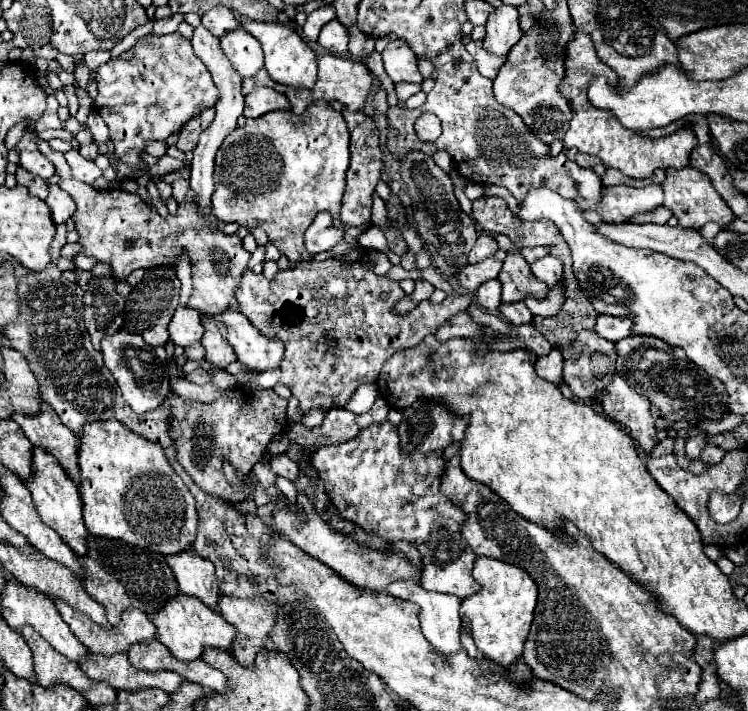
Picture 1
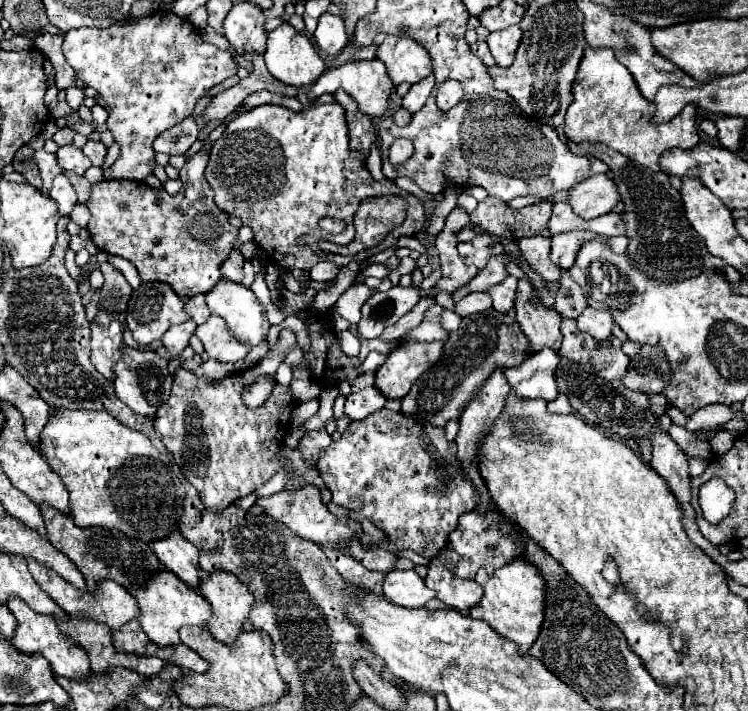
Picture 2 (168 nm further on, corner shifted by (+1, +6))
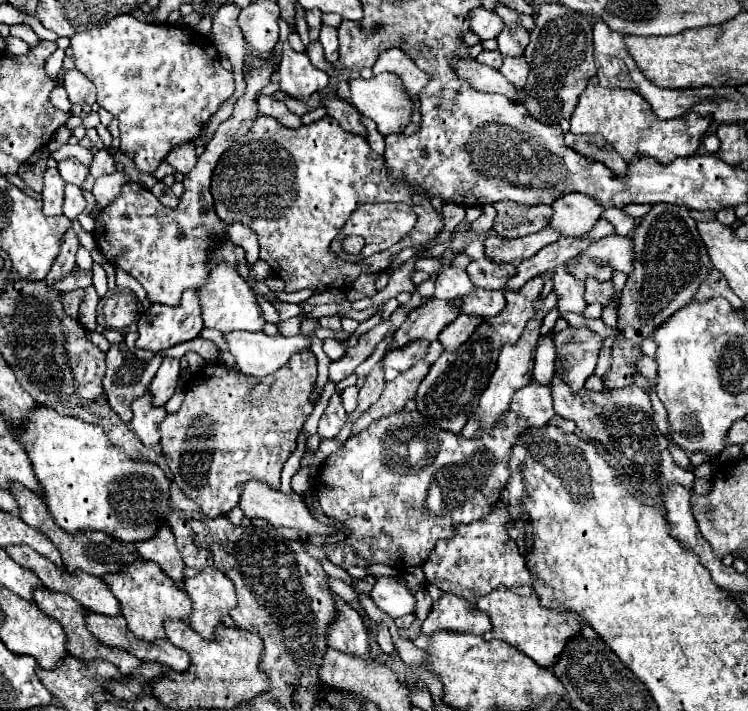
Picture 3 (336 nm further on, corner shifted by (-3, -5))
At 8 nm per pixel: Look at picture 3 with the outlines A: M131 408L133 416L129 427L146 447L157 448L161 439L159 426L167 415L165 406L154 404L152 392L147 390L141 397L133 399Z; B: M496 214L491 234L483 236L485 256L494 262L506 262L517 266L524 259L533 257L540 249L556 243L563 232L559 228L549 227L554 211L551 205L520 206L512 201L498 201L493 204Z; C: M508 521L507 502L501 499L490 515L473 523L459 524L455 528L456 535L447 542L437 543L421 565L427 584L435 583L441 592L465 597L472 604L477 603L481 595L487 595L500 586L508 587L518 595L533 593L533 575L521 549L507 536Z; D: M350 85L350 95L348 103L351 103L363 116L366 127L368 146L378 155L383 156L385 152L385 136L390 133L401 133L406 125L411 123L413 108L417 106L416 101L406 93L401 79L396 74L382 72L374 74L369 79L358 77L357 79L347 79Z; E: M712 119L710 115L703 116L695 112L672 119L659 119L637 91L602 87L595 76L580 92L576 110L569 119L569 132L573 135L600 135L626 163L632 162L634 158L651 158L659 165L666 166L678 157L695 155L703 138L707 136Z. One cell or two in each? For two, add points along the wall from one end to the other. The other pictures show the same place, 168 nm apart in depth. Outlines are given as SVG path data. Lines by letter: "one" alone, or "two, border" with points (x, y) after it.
A: one
B: two, border (548, 226), (515, 238), (504, 238), (493, 233), (491, 234)
C: one
D: two, border (363, 118), (368, 117), (371, 119), (376, 124), (377, 130), (384, 136)
E: one

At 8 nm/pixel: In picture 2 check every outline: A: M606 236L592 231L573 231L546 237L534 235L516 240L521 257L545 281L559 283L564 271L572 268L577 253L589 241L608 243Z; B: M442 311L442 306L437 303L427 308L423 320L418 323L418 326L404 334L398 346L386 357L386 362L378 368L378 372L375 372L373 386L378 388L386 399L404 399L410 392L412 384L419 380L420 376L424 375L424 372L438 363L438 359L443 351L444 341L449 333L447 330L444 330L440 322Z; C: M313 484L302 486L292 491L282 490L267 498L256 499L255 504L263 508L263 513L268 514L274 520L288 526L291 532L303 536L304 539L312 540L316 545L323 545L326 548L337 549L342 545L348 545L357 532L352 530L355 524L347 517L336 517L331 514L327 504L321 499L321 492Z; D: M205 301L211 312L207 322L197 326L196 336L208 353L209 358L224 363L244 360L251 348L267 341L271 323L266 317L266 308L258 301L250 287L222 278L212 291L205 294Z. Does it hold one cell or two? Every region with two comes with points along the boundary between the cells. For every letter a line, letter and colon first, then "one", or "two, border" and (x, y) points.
A: two, border (551, 237), (549, 258), (566, 269)
B: two, border (443, 341), (421, 341), (400, 342)
C: one
D: two, border (211, 314), (216, 313), (240, 340), (246, 342), (251, 347)

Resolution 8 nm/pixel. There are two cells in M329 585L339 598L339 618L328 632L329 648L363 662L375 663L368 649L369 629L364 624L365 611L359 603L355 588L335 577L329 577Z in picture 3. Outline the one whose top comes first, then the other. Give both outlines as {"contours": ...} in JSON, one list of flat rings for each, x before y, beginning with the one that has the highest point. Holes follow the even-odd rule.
{"contours":[[[329,577,329,585,338,598,345,600,347,603,350,603,350,605,352,605,355,610,360,612,361,615,365,615,364,608,362,608,359,603,359,597,357,597,355,588,352,588,352,586,349,584,335,577]],[[339,598,339,618,328,632,328,646,363,662,373,662,368,649,369,629,365,627,364,615,355,610,350,603]]]}

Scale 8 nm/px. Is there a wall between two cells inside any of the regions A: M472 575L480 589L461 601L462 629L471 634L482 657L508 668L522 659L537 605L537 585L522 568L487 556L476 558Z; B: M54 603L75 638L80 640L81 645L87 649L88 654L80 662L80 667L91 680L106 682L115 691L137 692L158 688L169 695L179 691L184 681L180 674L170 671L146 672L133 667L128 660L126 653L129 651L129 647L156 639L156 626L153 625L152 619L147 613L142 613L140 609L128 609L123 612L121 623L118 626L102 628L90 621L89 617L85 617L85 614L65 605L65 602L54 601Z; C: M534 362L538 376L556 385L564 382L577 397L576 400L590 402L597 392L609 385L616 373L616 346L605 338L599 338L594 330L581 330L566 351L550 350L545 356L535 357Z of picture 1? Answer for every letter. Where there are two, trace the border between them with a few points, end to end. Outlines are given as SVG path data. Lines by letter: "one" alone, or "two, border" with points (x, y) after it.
A: one
B: two, border (88, 653), (107, 656), (119, 652), (125, 654)
C: two, border (562, 351), (564, 359), (561, 372), (562, 381)

